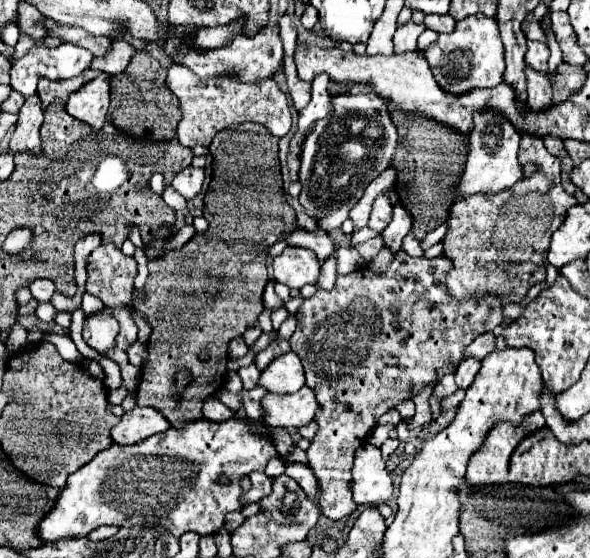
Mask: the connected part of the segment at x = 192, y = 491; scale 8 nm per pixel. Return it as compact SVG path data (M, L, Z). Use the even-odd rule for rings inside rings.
M229 418L225 422L211 420L195 420L191 426L183 430L169 428L161 434L155 434L139 444L123 446L115 444L103 452L99 452L87 466L73 472L67 480L67 486L59 494L53 510L39 524L39 536L43 542L55 542L65 536L87 536L91 530L103 524L117 526L135 526L135 524L161 524L171 530L173 536L181 536L187 530L197 534L215 534L223 522L225 514L233 510L241 510L241 486L239 480L243 474L251 470L265 470L267 460L277 458L277 450L273 440L261 432L259 428L267 428L261 420L237 420ZM221 478L229 478L229 484L221 484Z

